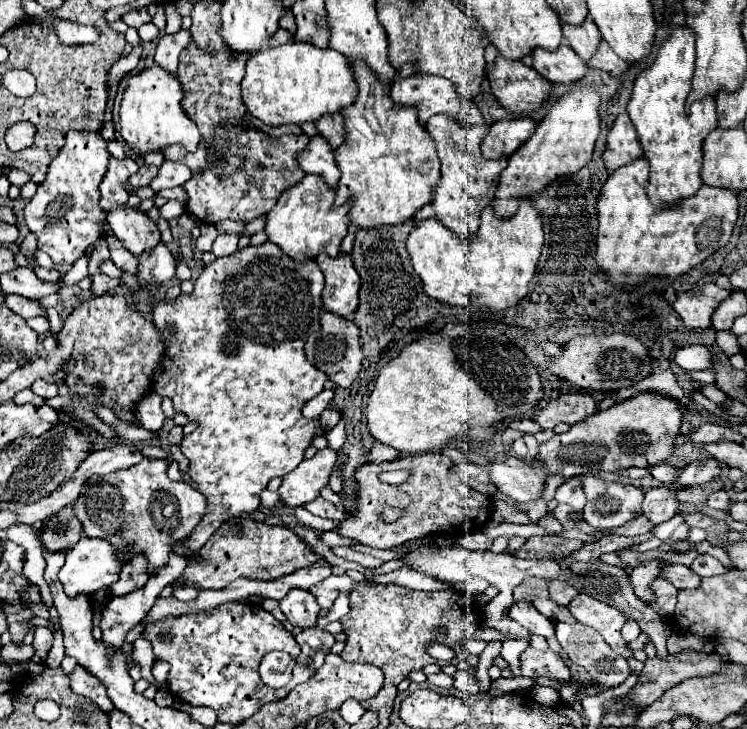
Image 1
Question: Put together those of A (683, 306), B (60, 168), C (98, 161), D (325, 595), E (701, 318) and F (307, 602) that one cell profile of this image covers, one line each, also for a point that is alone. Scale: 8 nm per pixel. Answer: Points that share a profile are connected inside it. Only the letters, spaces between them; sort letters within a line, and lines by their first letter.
A E
B C
D
F

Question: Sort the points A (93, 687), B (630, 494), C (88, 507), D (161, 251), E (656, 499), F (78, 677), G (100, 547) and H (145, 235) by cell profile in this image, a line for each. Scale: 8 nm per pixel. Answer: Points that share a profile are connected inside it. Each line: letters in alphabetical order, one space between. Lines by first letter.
A F
B
C
D
E
G
H

